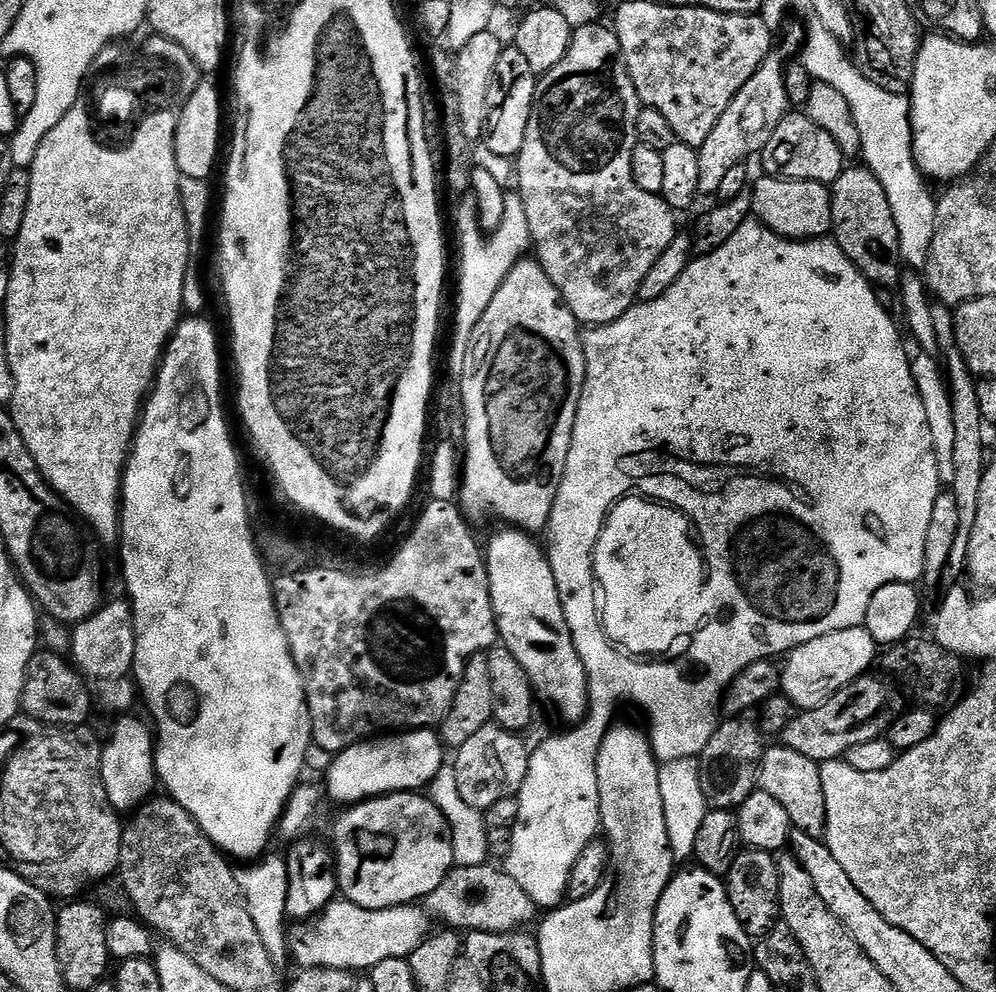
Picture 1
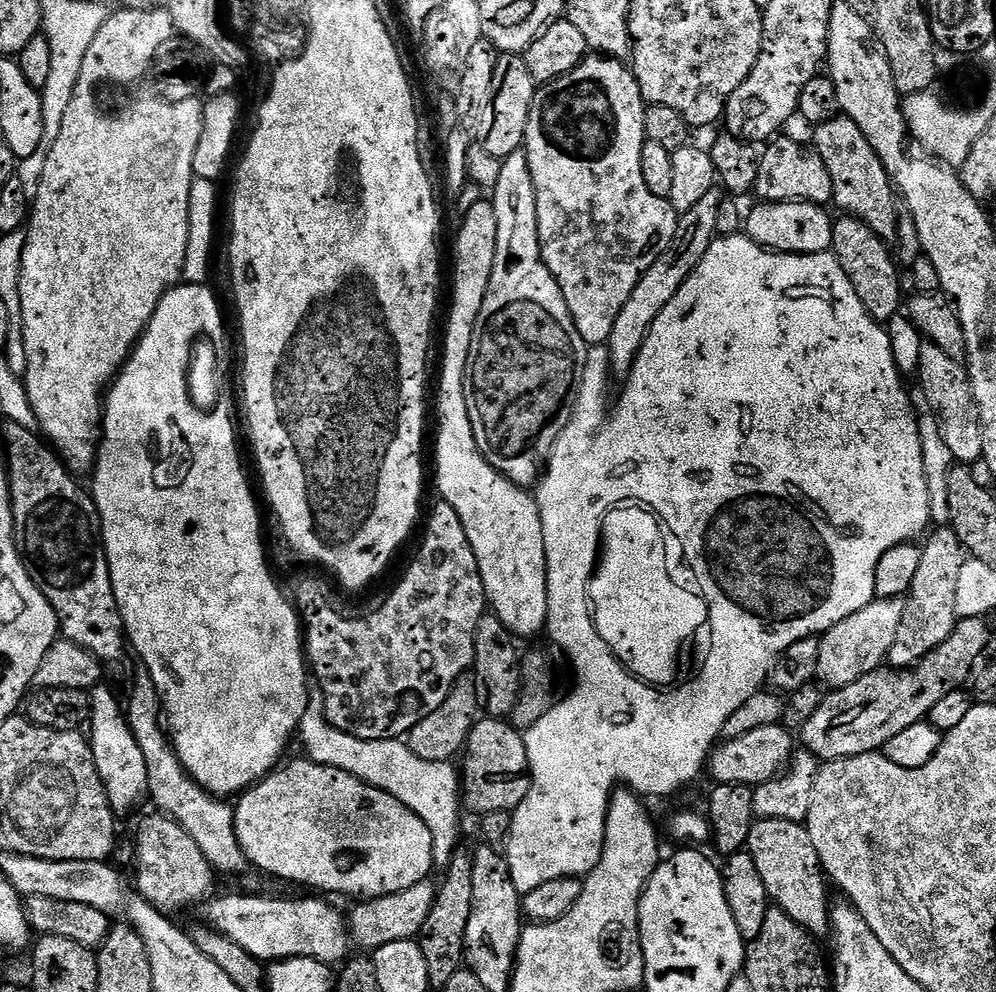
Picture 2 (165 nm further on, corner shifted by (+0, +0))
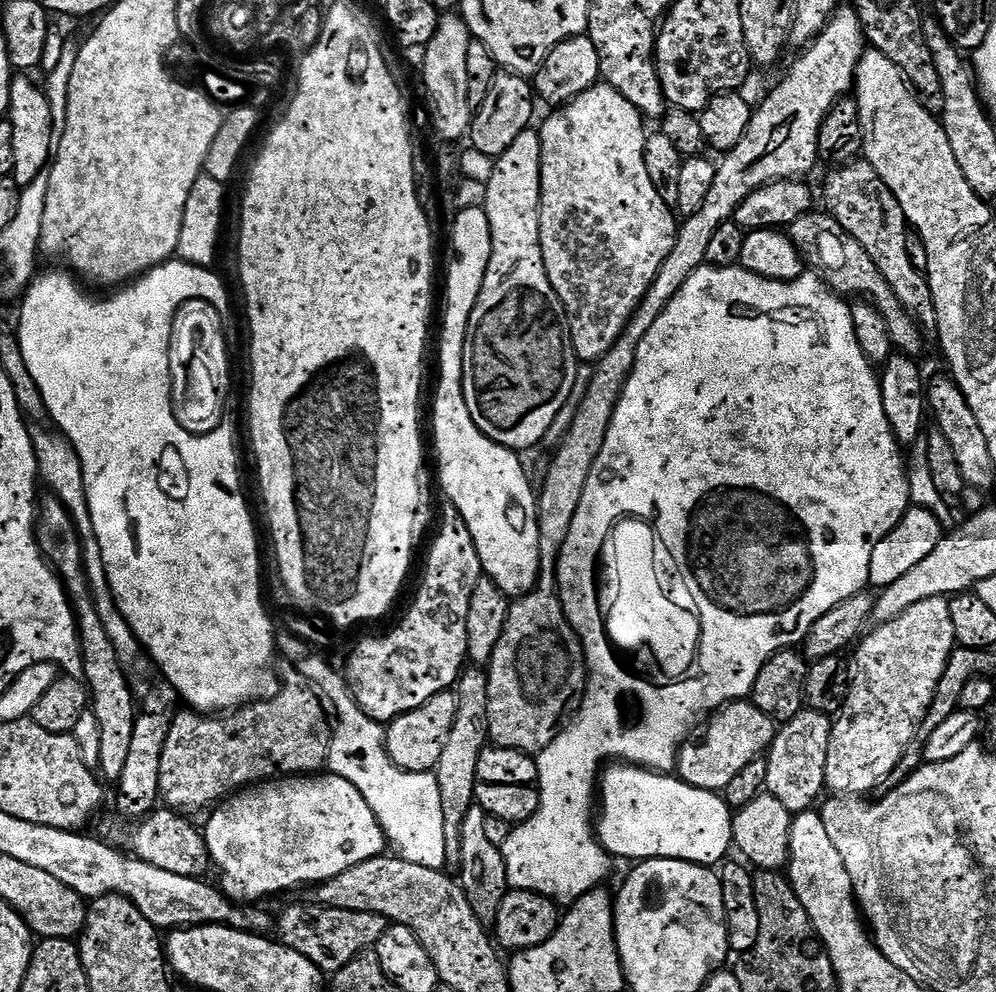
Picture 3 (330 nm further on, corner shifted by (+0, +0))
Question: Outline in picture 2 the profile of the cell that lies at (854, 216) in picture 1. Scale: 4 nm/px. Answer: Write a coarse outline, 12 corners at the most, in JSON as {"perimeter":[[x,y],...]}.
{"perimeter":[[853,216],[832,225],[830,251],[882,325],[901,315],[891,247]]}

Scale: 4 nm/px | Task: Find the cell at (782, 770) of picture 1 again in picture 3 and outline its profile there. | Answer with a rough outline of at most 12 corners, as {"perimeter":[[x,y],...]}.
{"perimeter":[[751,702],[727,704],[688,742],[675,771],[723,793],[767,753],[777,721]]}

